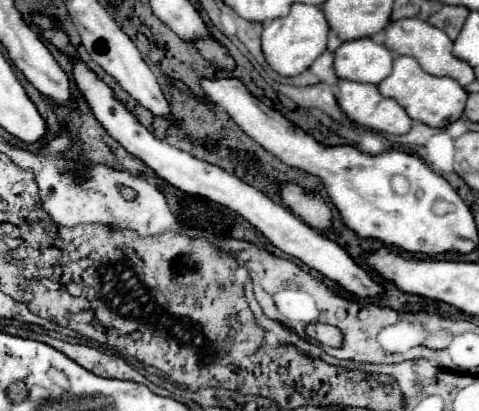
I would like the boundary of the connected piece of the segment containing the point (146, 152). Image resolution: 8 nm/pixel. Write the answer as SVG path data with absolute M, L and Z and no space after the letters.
M77 61L73 65L73 73L75 73L75 83L79 87L79 91L85 95L91 111L95 113L95 117L99 119L99 123L107 129L107 133L117 139L131 155L139 157L141 161L145 161L161 179L165 179L167 183L171 183L173 187L191 193L191 195L201 195L207 197L219 205L229 207L231 211L239 213L241 217L245 217L253 227L257 227L277 249L281 249L283 253L303 261L307 267L323 273L327 279L339 283L347 293L367 299L367 297L383 297L385 295L385 287L377 281L373 281L373 277L361 267L357 265L351 255L337 245L333 239L329 239L327 235L315 231L313 227L305 225L301 219L297 219L289 209L285 209L283 205L273 203L265 193L257 191L255 187L243 183L239 177L229 175L227 171L195 159L193 155L175 149L159 139L155 139L115 97L113 91L81 61Z

